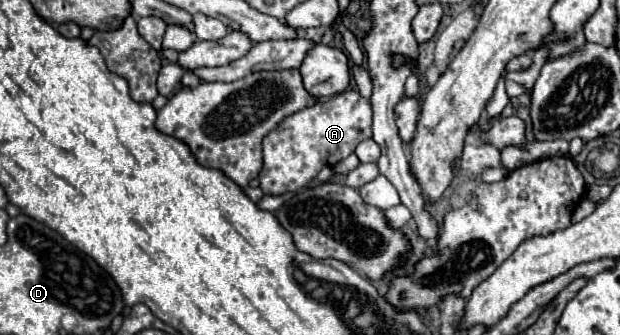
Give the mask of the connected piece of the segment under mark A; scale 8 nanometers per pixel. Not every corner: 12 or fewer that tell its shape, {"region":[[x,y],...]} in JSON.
{"region":[[347,89],[263,139],[265,195],[297,193],[371,137]]}

